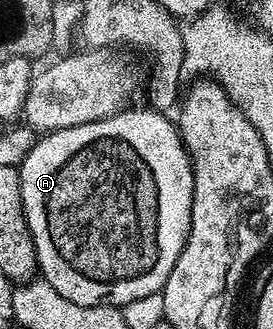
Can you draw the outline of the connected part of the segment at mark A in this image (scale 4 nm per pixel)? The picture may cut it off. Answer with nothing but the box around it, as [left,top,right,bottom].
[17,106,194,309]

